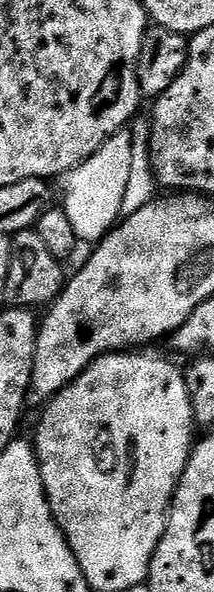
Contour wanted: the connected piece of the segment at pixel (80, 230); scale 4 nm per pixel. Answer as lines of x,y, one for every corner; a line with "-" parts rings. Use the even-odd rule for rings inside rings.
128,129
113,134
83,164
64,175
65,202
67,220
75,227
78,243
96,244
118,225
125,206
125,197
129,194
129,181
133,178
133,138
-
118,217
118,218
117,218

